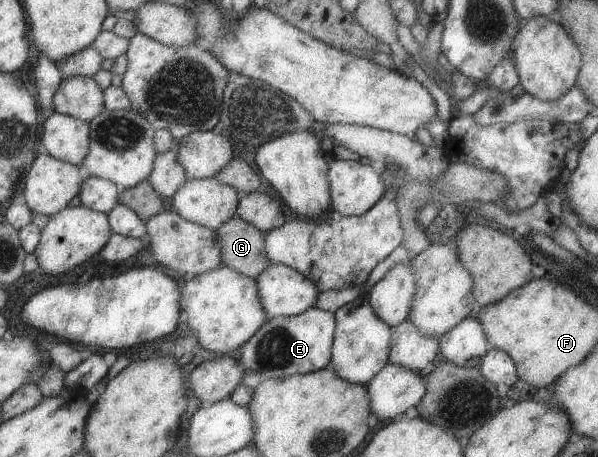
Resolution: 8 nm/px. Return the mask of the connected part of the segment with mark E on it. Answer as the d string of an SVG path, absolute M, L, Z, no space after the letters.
M310 307L291 317L272 317L241 347L240 360L246 369L258 373L263 379L285 379L292 375L305 375L330 366L331 350L336 330L333 312Z

